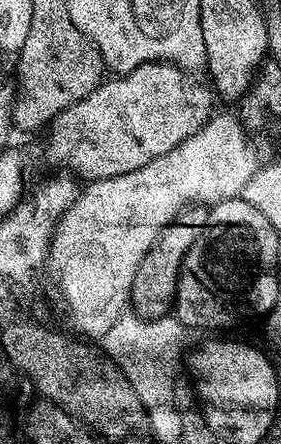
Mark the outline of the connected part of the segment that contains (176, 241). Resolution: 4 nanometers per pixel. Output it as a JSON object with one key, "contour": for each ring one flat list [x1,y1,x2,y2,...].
{"contour":[[187,207,180,217,180,222,169,224,158,236,157,242,144,254,144,262,140,262,140,270,136,270,136,282,132,282,130,291,130,304,139,316,153,318,167,315,171,311,174,291,178,288,178,271,192,246,196,230,205,225,207,215,205,207]]}

